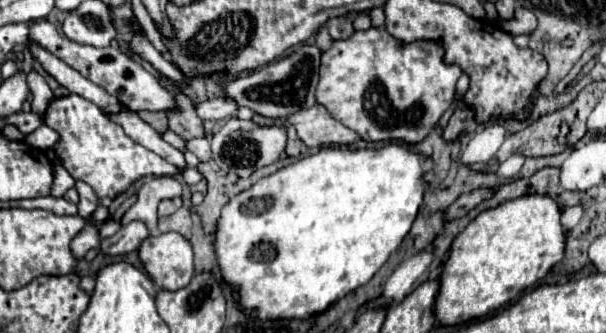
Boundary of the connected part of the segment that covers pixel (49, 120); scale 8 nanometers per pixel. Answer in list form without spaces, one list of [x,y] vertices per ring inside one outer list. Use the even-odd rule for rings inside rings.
[[[77,94],[55,98],[45,112],[45,124],[61,136],[55,152],[63,160],[65,170],[75,180],[85,180],[99,198],[115,198],[143,176],[173,176],[179,172],[179,168],[173,168],[173,164],[131,140],[117,122],[109,120],[93,102]]]

